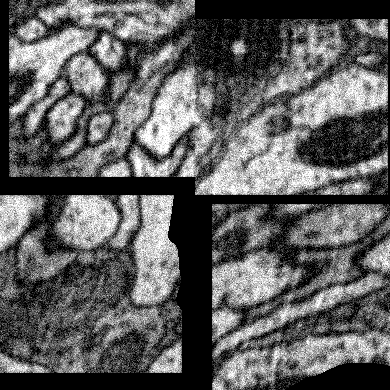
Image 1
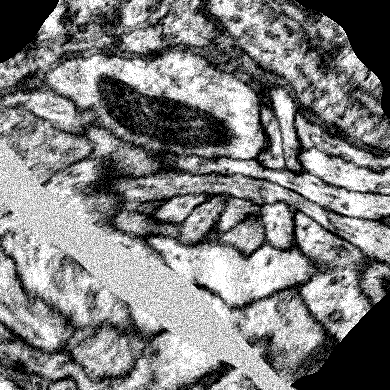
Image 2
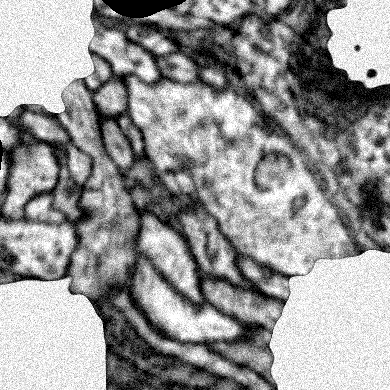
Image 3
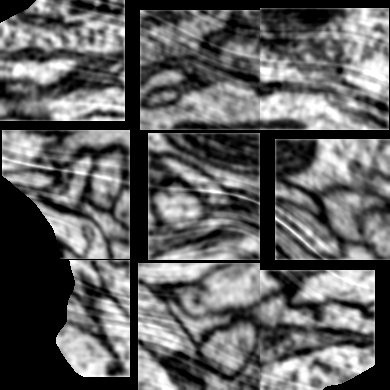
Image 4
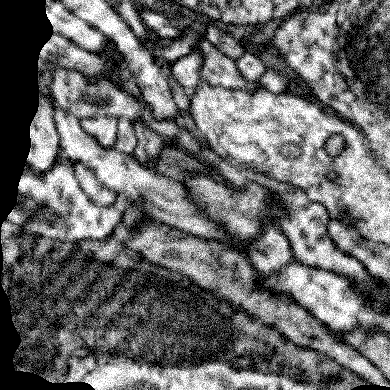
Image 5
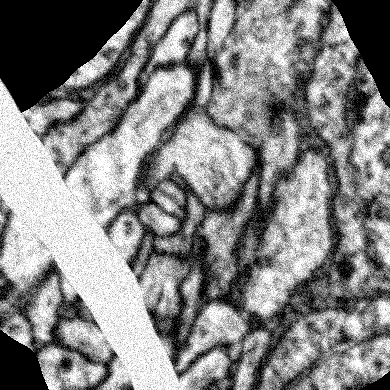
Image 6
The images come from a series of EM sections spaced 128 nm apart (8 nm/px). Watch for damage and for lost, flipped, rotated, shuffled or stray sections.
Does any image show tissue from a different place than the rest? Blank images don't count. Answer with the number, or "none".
none

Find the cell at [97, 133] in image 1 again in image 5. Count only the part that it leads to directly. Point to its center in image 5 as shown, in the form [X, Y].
[126, 141]

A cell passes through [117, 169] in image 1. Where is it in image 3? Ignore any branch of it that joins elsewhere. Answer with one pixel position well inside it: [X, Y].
[38, 209]

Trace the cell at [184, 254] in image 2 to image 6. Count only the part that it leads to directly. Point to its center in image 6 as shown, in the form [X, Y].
[126, 231]

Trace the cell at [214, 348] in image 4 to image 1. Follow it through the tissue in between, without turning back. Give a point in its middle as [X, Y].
[34, 265]

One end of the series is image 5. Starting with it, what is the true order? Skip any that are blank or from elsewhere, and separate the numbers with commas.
5, 3, 1, 4, 2, 6

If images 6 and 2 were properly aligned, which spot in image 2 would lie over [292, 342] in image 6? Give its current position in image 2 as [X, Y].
[273, 71]

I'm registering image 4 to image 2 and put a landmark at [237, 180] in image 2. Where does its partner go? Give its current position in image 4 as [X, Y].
[181, 173]

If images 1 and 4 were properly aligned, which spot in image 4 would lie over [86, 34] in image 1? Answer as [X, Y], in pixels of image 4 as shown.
[91, 100]

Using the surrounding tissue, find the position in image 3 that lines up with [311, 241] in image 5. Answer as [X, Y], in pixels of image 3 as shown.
[242, 285]

